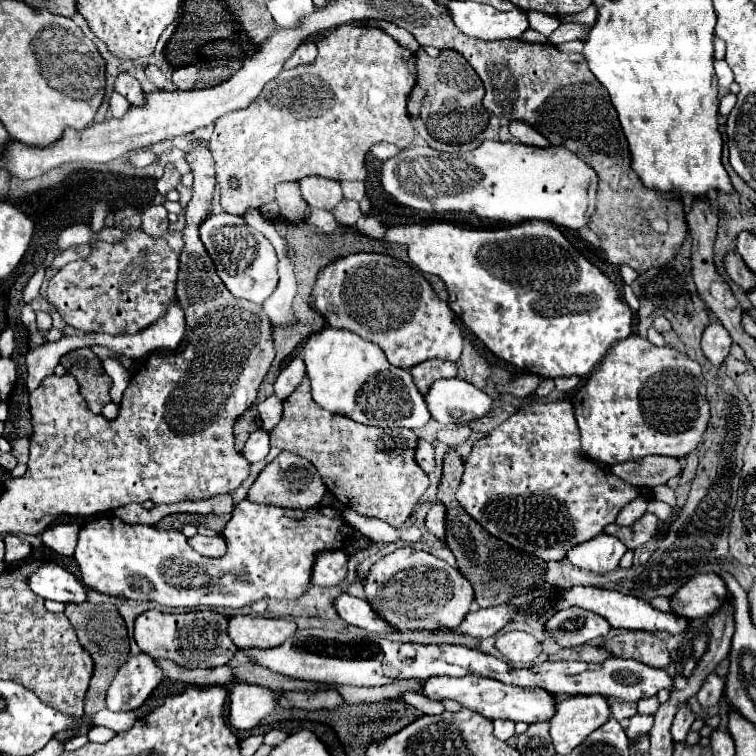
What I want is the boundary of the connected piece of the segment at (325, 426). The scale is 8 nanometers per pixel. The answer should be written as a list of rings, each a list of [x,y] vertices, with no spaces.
[[[307,376],[295,388],[295,392],[289,394],[289,398],[283,402],[283,418],[269,434],[271,434],[271,446],[289,450],[289,452],[299,454],[301,458],[307,458],[321,474],[323,484],[333,492],[333,496],[343,506],[349,506],[363,516],[373,516],[373,518],[385,520],[395,528],[399,528],[411,516],[415,504],[419,502],[419,498],[423,496],[423,492],[429,486],[427,474],[417,466],[417,462],[413,462],[413,448],[417,444],[417,436],[413,430],[409,430],[409,428],[373,428],[373,426],[357,424],[351,418],[333,414],[329,410],[323,410],[311,398],[311,388],[309,388]]]

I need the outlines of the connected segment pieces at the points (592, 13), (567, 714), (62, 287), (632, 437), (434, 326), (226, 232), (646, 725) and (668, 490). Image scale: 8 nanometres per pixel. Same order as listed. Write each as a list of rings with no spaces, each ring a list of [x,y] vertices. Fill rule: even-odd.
[[[591,4],[581,14],[573,14],[569,18],[563,18],[563,22],[581,22],[581,24],[593,24],[595,20],[597,20],[597,8],[595,8],[595,4]]]
[[[601,694],[573,695],[557,704],[557,712],[551,718],[551,740],[557,754],[569,754],[577,744],[581,744],[593,730],[603,726],[609,720],[609,704]]]
[[[129,230],[125,240],[119,244],[97,242],[91,256],[85,260],[65,264],[49,282],[47,300],[65,318],[69,326],[85,332],[105,332],[105,334],[133,334],[149,326],[149,322],[165,314],[165,306],[175,298],[177,282],[177,254],[181,252],[181,232],[167,230],[165,238],[149,238],[143,230]]]
[[[631,334],[609,350],[599,368],[577,390],[573,408],[583,452],[607,464],[649,454],[683,458],[697,448],[709,422],[701,366],[687,354],[655,346],[639,334]]]
[[[359,252],[359,254],[349,254],[345,258],[337,258],[329,266],[325,266],[319,272],[313,288],[313,304],[331,328],[351,330],[361,338],[377,344],[393,366],[399,366],[405,370],[429,358],[457,362],[463,350],[463,334],[453,318],[451,308],[437,298],[431,284],[421,276],[417,268],[387,254]]]
[[[225,212],[209,216],[207,222],[201,224],[199,232],[201,232],[201,240],[205,242],[205,248],[209,250],[209,256],[215,260],[219,278],[235,298],[245,298],[255,304],[263,304],[273,294],[279,281],[277,256],[275,256],[275,248],[261,232],[253,230],[241,216],[231,216]],[[225,254],[229,256],[231,264],[223,262]]]
[[[635,714],[629,718],[629,726],[627,726],[627,736],[629,736],[629,746],[631,746],[631,740],[637,740],[639,736],[643,734],[649,734],[653,726],[653,718],[651,716],[645,716],[645,714]]]
[[[668,484],[658,485],[653,489],[655,499],[663,501],[673,508],[673,489]]]

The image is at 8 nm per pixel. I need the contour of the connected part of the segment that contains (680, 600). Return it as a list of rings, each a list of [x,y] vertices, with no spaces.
[[[699,574],[689,578],[671,598],[671,612],[679,618],[709,616],[725,602],[727,586],[717,574]]]

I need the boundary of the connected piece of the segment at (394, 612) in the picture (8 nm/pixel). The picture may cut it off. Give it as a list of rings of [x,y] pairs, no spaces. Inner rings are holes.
[[[397,548],[371,566],[365,580],[365,596],[369,606],[401,632],[439,630],[457,628],[463,622],[473,602],[473,588],[459,570],[437,556],[417,548]]]

